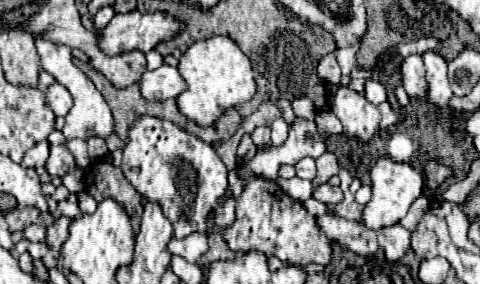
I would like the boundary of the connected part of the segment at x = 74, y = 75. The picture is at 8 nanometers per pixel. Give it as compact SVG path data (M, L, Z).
M43 35L35 37L35 45L37 45L37 51L39 51L39 57L41 57L41 67L51 73L57 83L61 83L73 97L73 107L71 111L67 113L65 117L65 127L63 127L63 135L67 139L73 139L73 137L79 137L79 139L87 139L91 135L97 135L97 137L107 137L111 131L113 131L113 117L111 117L111 109L109 105L105 103L103 95L95 89L95 85L87 79L87 75L73 65L71 61L71 47L67 45L57 45L49 39L45 39Z

